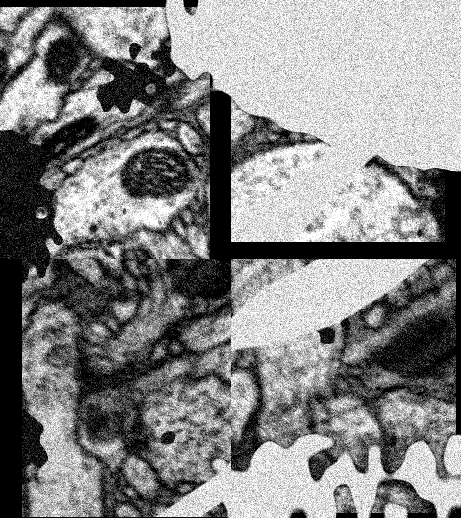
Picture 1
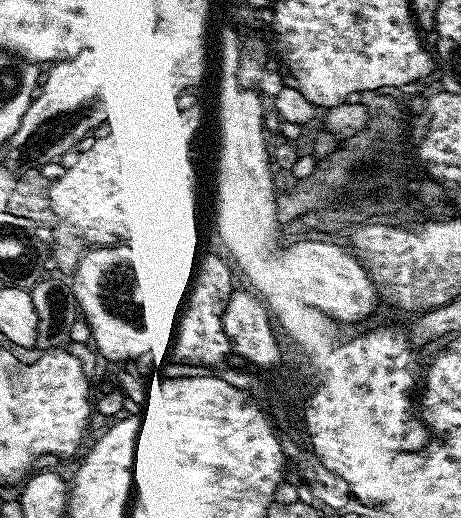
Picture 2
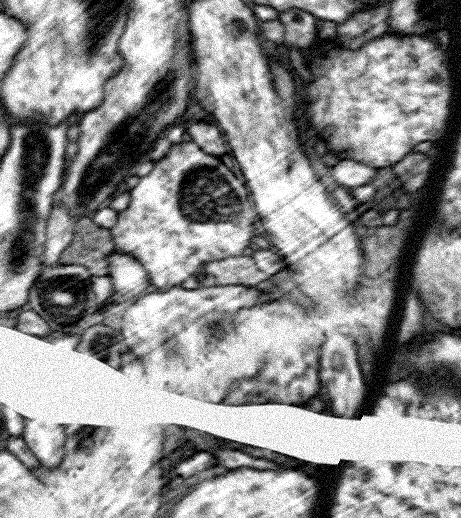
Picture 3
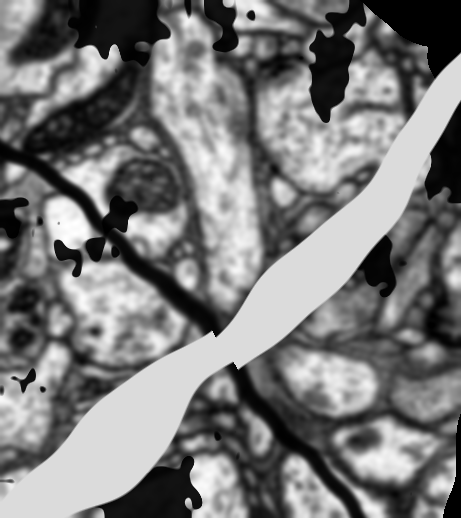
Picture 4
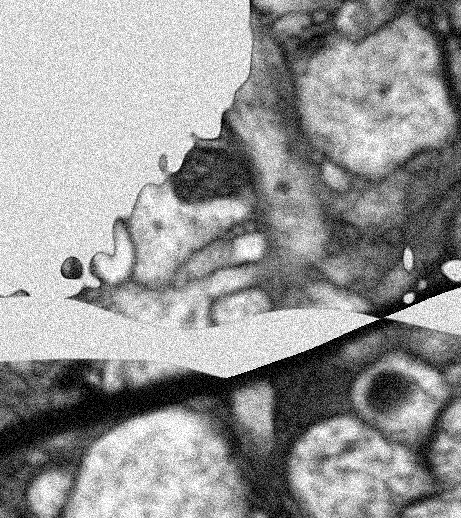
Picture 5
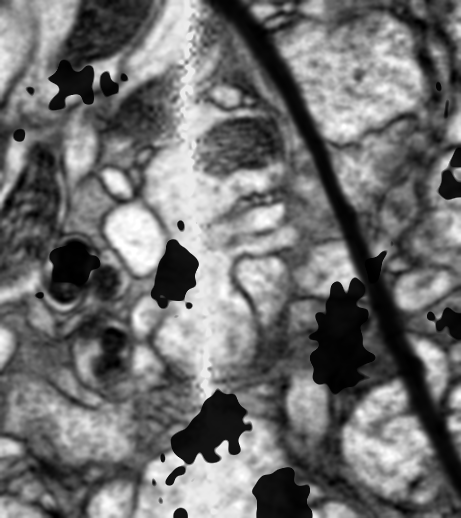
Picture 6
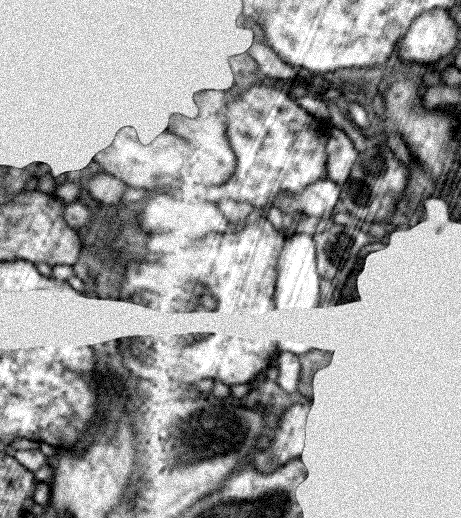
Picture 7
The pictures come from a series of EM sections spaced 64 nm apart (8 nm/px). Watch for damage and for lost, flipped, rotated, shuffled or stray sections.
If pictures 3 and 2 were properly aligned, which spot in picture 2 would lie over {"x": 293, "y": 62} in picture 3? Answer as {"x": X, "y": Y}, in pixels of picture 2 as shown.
{"x": 248, "y": 1}

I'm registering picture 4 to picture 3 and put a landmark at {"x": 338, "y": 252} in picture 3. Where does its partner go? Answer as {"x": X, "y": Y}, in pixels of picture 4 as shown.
{"x": 249, "y": 271}

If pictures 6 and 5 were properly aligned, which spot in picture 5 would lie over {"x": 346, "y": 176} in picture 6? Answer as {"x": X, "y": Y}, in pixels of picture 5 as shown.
{"x": 367, "y": 206}

